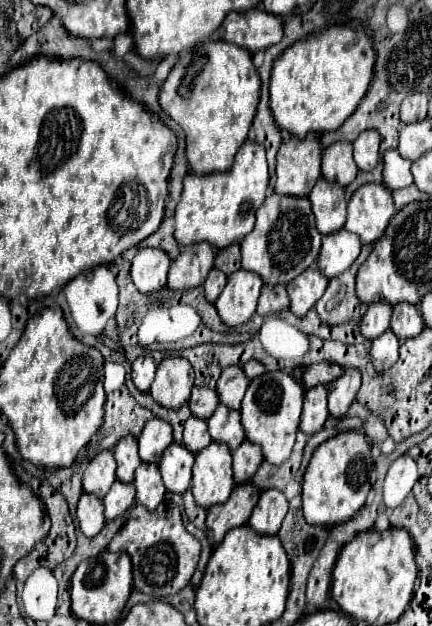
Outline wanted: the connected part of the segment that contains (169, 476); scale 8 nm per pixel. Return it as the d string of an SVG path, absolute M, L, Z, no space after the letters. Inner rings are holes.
M170 444L160 458L160 474L168 492L186 492L192 478L194 454L182 444Z

